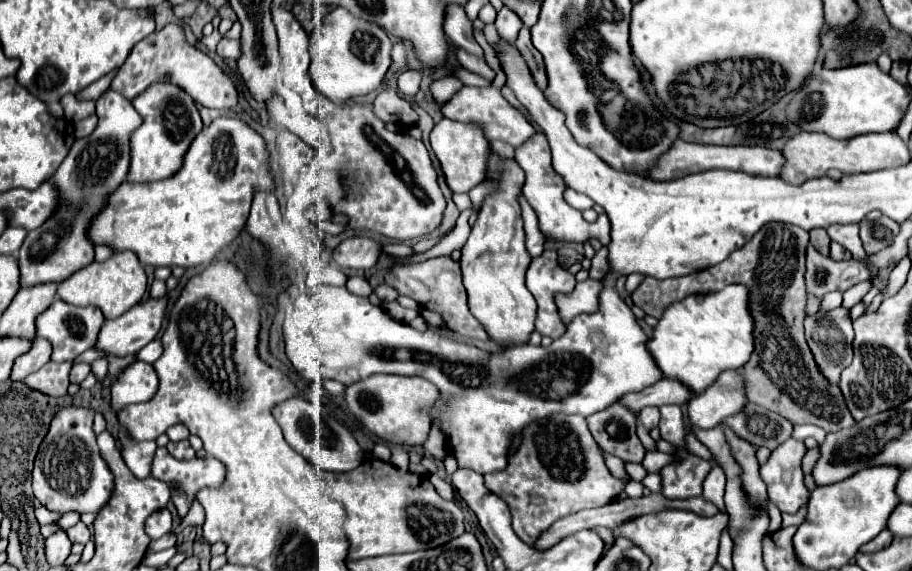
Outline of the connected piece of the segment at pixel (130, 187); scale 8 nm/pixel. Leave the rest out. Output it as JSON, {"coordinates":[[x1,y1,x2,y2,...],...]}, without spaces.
{"coordinates":[[219,117,195,137,185,155,183,169,179,169,177,175,147,185,135,185,125,181,111,195,109,205,93,219,89,235,97,245,111,245,115,251,125,249,135,251,143,265,153,267,181,265,185,269,197,265,209,265,221,253,221,249,233,243,243,231,251,211,253,195,257,191,273,193,275,187,277,185,273,173,269,171,269,153,265,139,241,119]]}

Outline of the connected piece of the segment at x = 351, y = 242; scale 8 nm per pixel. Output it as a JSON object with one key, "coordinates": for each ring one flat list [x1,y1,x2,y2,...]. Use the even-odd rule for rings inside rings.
{"coordinates":[[349,237,343,239,333,253,339,267,349,269,371,269,381,255,381,243,371,237]]}

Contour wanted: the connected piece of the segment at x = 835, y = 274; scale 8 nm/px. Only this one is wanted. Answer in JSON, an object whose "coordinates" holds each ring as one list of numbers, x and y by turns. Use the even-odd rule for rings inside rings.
{"coordinates":[[813,245,806,249,807,293,823,297,829,291,847,291,849,287,867,281,869,271,863,267,861,261,833,261,831,257,823,257]]}

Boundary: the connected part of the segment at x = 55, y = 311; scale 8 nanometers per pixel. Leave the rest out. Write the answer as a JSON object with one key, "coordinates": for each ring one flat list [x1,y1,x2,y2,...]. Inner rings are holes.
{"coordinates":[[55,299,55,303,45,313,41,313,37,317,37,335,53,343,53,355,51,355,53,361,57,361,57,363,73,361,83,351,95,347,97,333,99,333,103,321,105,321,105,317,103,317,101,309,75,307,75,305,61,301,61,299]]}

